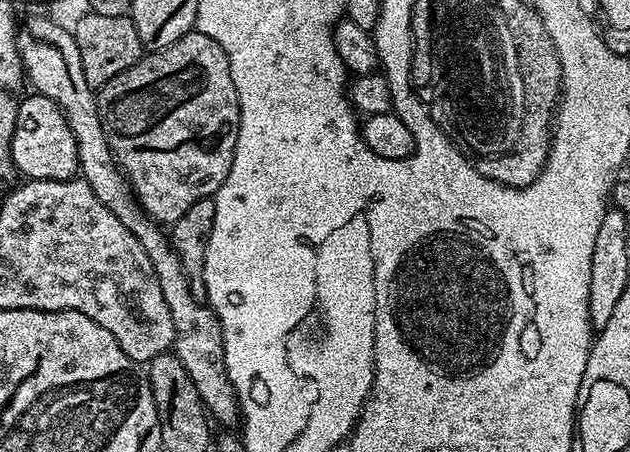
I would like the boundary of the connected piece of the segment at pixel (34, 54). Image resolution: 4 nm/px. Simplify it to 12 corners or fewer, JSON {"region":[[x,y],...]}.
{"region":[[30,16],[25,79],[66,116],[78,171],[136,234],[172,351],[215,425],[239,423],[224,338],[163,225],[114,160],[73,31]]}

